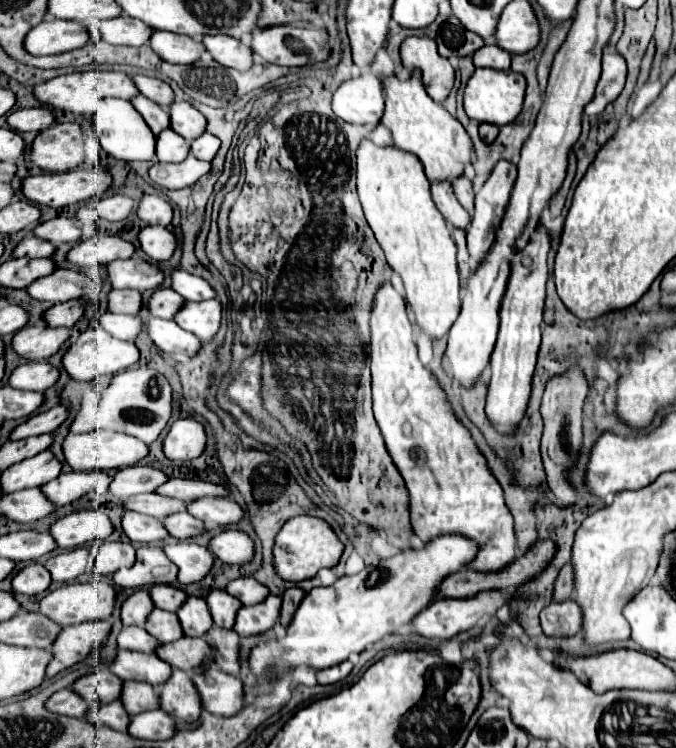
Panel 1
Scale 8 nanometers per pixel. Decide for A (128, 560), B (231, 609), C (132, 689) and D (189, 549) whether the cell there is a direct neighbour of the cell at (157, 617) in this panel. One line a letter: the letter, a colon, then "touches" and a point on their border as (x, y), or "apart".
A: apart
B: apart
C: apart
D: apart

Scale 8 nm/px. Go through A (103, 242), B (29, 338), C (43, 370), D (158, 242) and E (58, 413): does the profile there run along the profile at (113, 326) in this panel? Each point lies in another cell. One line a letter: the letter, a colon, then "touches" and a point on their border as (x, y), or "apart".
A: apart
B: apart
C: apart
D: apart
E: apart

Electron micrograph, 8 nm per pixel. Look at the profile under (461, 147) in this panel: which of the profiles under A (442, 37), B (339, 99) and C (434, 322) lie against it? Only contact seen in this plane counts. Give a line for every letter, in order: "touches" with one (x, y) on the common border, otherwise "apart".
A: apart
B: touches (382, 113)
C: touches (417, 159)

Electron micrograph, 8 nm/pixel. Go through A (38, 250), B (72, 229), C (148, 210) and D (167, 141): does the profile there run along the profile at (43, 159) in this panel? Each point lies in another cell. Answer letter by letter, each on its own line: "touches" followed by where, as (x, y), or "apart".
A: apart
B: apart
C: apart
D: apart

